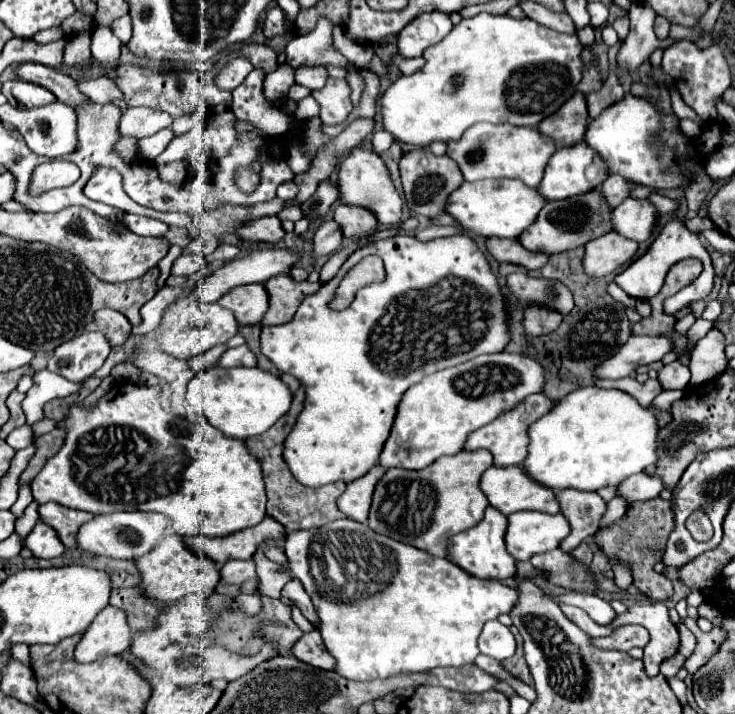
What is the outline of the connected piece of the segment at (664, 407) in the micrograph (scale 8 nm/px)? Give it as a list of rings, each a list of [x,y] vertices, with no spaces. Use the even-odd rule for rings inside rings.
[[[662,391],[658,397],[656,397],[656,401],[652,401],[652,407],[656,407],[656,409],[660,409],[660,411],[668,411],[668,403],[672,403],[676,399],[676,395],[670,391]]]

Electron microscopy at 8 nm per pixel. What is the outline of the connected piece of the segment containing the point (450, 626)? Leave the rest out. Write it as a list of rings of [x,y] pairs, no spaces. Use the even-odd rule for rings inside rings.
[[[350,519],[332,521],[320,529],[288,533],[284,551],[290,573],[300,579],[312,597],[320,617],[316,629],[328,653],[336,659],[334,671],[352,681],[474,663],[480,653],[476,641],[486,623],[484,617],[496,619],[500,613],[510,613],[518,597],[516,589],[508,585],[476,579],[446,559],[436,559],[412,545],[378,535],[368,525]],[[324,549],[330,549],[336,559],[348,565],[346,581],[328,581]],[[350,565],[378,565],[378,581],[376,573],[372,581],[372,573],[358,575],[358,569],[354,571]]]

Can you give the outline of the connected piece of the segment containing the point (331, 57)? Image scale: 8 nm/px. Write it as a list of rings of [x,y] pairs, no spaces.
[[[320,17],[312,33],[292,37],[286,47],[288,65],[292,65],[294,69],[296,67],[316,67],[324,63],[336,65],[336,67],[348,65],[348,59],[330,47],[330,39],[326,37],[326,33],[332,33],[332,27],[336,27],[332,19]]]

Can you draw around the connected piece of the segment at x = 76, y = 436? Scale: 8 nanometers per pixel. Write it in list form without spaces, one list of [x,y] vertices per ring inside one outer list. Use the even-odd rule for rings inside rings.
[[[116,383],[96,405],[86,407],[82,401],[80,403],[72,403],[68,407],[68,413],[64,417],[64,421],[56,423],[58,429],[66,431],[66,439],[64,445],[60,447],[60,451],[46,461],[46,465],[42,467],[42,471],[34,477],[32,481],[32,495],[38,503],[46,503],[46,501],[54,501],[60,503],[64,507],[70,509],[80,509],[80,511],[88,511],[88,513],[110,513],[110,511],[158,511],[164,513],[166,517],[172,519],[172,529],[176,535],[184,537],[184,535],[206,535],[206,537],[222,537],[228,533],[236,533],[240,529],[248,529],[252,525],[258,525],[264,515],[266,515],[266,493],[264,493],[264,481],[262,481],[262,471],[260,471],[260,463],[256,461],[256,457],[252,457],[244,443],[238,439],[230,439],[226,435],[222,435],[218,429],[214,429],[206,419],[202,419],[202,425],[190,423],[186,419],[176,417],[172,411],[166,411],[160,405],[160,387],[146,387],[146,385],[136,385],[136,383]],[[124,455],[126,457],[126,465],[120,469],[114,469],[114,457]]]

